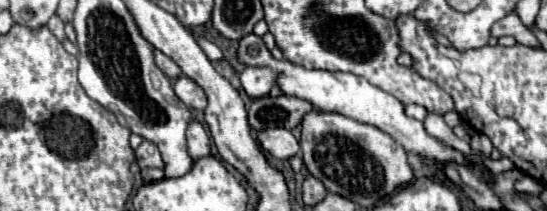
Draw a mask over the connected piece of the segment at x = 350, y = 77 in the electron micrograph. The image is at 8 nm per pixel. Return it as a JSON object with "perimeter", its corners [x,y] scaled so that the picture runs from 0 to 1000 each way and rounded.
{"perimeter":[[[450,161],[442,190],[439,190],[439,227],[435,227],[435,275],[450,303],[450,313],[490,313],[497,322],[501,341],[508,341],[508,408],[516,417],[516,436],[523,455],[541,455],[541,464],[552,464],[559,483],[567,483],[570,502],[585,512],[585,521],[596,521],[596,531],[618,531],[625,550],[636,550],[636,559],[647,559],[654,578],[665,578],[665,588],[676,588],[676,597],[687,597],[691,616],[713,635],[746,730],[761,730],[768,749],[779,749],[779,758],[793,758],[793,768],[834,768],[834,777],[845,777],[845,787],[856,787],[856,796],[867,796],[856,749],[826,701],[826,692],[815,692],[808,664],[786,645],[779,616],[775,616],[775,588],[757,569],[757,559],[746,559],[742,531],[739,531],[739,493],[720,464],[717,445],[695,427],[691,408],[680,408],[676,389],[669,389],[669,370],[662,360],[651,360],[651,351],[629,351],[629,341],[596,341],[596,332],[563,332],[556,313],[545,313],[545,303],[534,303],[527,284],[501,284],[490,246],[490,227],[483,218],[479,180],[472,180],[468,161]]]}

